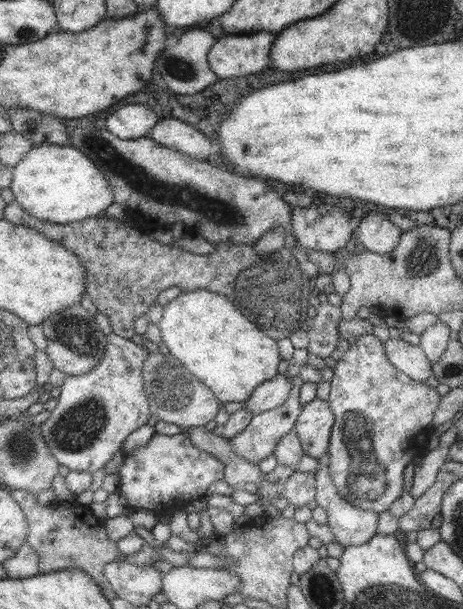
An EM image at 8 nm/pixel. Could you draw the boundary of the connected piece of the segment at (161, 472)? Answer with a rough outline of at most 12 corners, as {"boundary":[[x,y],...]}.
{"boundary":[[183,433],[154,434],[115,473],[129,507],[203,497],[224,464]]}

